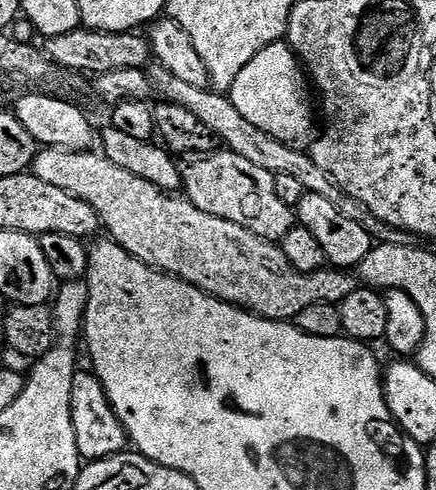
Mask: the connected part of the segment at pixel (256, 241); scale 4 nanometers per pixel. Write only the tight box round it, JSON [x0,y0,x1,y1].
[31,147,359,322]

